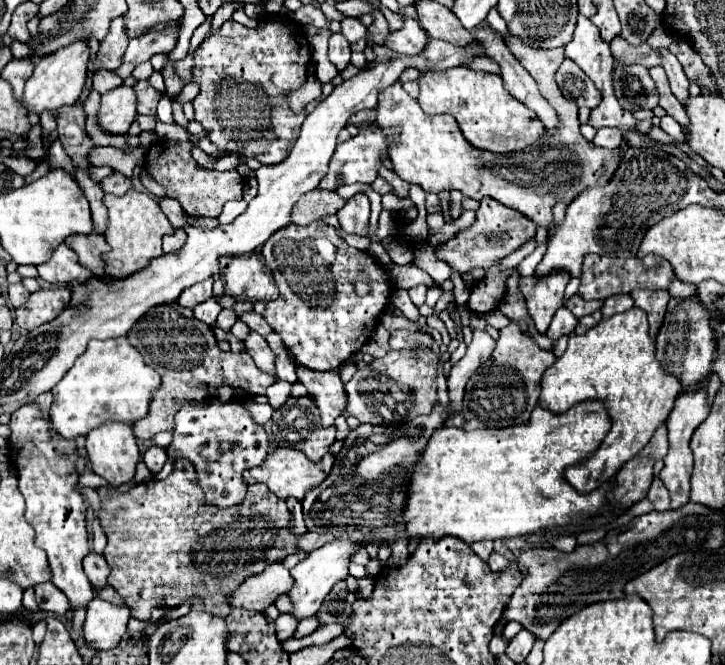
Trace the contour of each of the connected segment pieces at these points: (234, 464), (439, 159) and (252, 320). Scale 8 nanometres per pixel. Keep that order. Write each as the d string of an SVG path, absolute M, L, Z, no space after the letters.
M212 397L212 401L190 401L188 405L184 405L184 409L180 409L180 413L176 413L174 417L174 433L172 433L172 443L168 445L168 457L172 461L178 459L188 459L194 469L196 469L196 485L200 485L200 489L206 495L206 503L218 509L226 509L232 505L240 505L240 501L244 501L244 493L248 489L248 483L244 481L242 473L254 465L264 463L264 459L268 457L268 433L262 425L258 425L252 419L252 413L248 411L246 403L240 399L234 401L220 401L216 397Z
M512 33L502 35L502 39L504 43L508 43L508 49L522 63L522 67L534 77L534 81L540 87L540 93L558 111L560 127L554 135L544 133L524 151L506 153L506 155L474 149L462 137L456 125L456 119L452 115L424 113L418 101L412 99L402 89L402 83L394 83L384 93L378 95L374 125L380 129L400 127L400 139L390 141L388 155L392 159L396 175L402 177L404 181L418 183L424 191L430 191L430 193L438 193L440 189L448 189L448 191L458 189L462 191L462 195L478 201L482 197L492 197L524 213L536 225L548 227L552 221L554 203L560 199L578 197L586 187L606 185L608 177L612 177L612 173L616 171L622 153L614 155L610 149L596 147L580 135L578 105L572 105L568 99L564 99L554 81L554 73L566 57L562 47L536 49L526 45L524 41L518 41L518 37Z
M244 313L244 315L240 315L240 319L252 329L252 331L258 331L262 337L266 337L270 331L272 331L272 327L264 321L264 317L262 315L258 315L258 313Z

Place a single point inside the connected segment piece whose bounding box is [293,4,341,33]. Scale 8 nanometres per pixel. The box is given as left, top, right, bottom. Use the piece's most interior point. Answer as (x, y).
(310, 15)

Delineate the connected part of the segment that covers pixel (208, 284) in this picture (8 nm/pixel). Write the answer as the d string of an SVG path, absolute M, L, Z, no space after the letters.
M206 279L206 281L202 281L202 283L196 283L196 285L188 287L188 289L184 289L184 293L180 293L178 303L180 303L182 307L194 309L196 305L204 303L204 301L210 299L210 297L212 297L212 279Z

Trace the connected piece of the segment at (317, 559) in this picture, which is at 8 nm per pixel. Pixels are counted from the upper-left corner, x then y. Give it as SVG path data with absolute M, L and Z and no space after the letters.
M334 539L330 543L326 543L320 549L314 549L304 561L300 561L294 569L290 569L292 577L294 577L294 587L290 589L290 599L294 603L292 615L298 619L310 617L314 613L318 613L318 609L322 607L324 597L332 591L332 587L348 577L348 565L352 561L352 555L362 549L364 545L360 543L352 543L352 541L344 541L344 539Z

